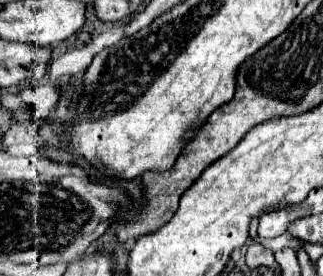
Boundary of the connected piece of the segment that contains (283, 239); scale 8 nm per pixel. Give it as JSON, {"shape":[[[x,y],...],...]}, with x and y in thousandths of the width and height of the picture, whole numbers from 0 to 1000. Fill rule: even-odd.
{"shape":[[[892,837],[851,862],[814,862],[796,855],[789,866],[777,866],[768,859],[768,880],[811,888],[848,917],[873,906],[876,899],[901,899],[910,902],[910,909],[923,909],[923,902],[929,902],[923,873],[916,873],[916,866],[910,866],[910,859],[904,859]]]}

